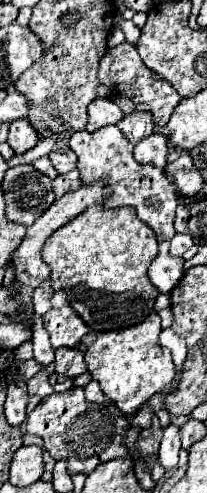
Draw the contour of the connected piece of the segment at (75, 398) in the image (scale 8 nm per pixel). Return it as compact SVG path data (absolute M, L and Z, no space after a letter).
M72 387L64 393L52 393L44 397L36 409L26 417L26 431L44 439L44 449L58 461L64 459L70 475L88 475L100 463L130 457L130 449L124 445L124 437L130 431L130 421L120 413L114 403L98 405L88 403L82 387Z

